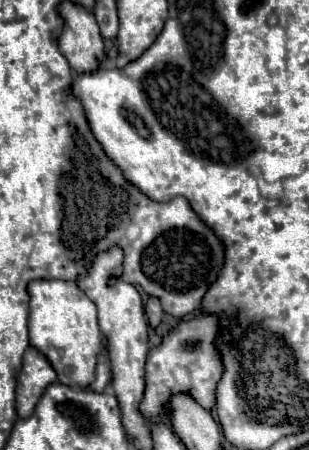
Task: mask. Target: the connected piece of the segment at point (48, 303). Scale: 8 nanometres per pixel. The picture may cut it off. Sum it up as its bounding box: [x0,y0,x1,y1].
[30,281,102,389]

